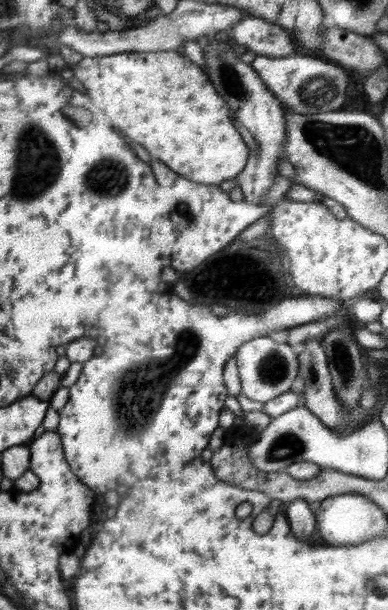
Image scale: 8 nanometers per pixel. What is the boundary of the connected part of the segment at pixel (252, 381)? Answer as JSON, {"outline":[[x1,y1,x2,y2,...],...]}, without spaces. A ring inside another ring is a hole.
{"outline":[[269,335,243,343,234,356,238,365,241,392,253,401,267,403,287,393,298,376,298,357,295,356,293,348,287,342,273,340]]}

